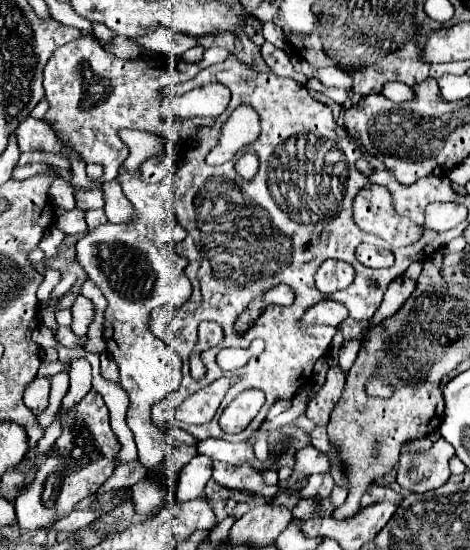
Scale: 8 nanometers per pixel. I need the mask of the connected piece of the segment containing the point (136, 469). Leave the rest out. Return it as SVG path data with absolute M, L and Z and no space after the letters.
M137 460L137 462L129 462L129 464L123 464L123 466L119 466L119 468L115 468L115 472L113 472L113 476L105 482L105 484L101 484L99 486L99 490L95 492L95 496L98 499L103 494L107 494L107 492L111 492L111 490L117 490L117 488L123 488L123 486L133 486L133 484L137 484L141 478L145 478L147 476L147 468L145 466L141 466L141 462Z

